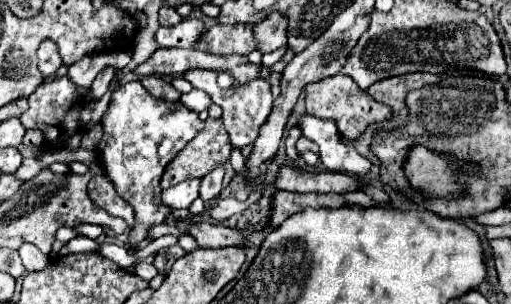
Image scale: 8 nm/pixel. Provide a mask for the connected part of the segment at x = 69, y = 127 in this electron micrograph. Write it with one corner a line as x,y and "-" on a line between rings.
69,77
43,83
35,93
29,95
29,109
21,115
21,123
27,129
41,129
43,133
51,127
61,131
61,143
79,131
79,109
75,101
77,87

